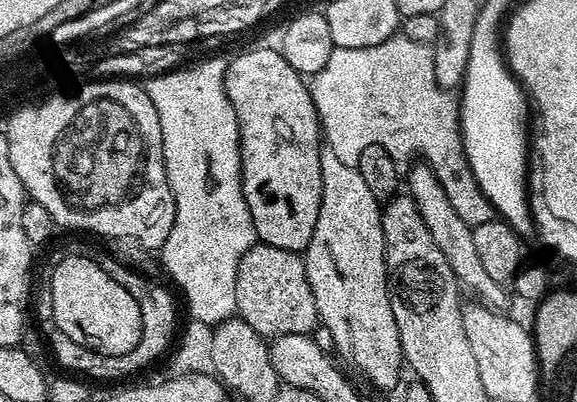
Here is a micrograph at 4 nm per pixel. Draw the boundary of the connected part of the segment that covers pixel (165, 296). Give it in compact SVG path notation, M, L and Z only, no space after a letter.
M111 255L108 261L105 261L105 265L113 265L113 269L117 269L115 283L127 287L127 291L131 291L134 295L145 293L145 297L143 296L143 316L141 318L141 338L139 343L135 343L135 347L131 351L127 351L127 355L97 353L93 349L75 344L71 338L63 335L63 331L53 324L52 317L40 318L39 325L41 325L42 331L45 332L50 347L53 348L54 359L65 368L62 370L73 375L80 375L85 379L94 377L97 381L117 381L120 377L129 377L132 373L147 368L152 361L159 360L161 356L164 358L170 352L171 346L179 333L177 305L173 302L172 295L163 286L156 285L155 282L148 281L145 277L140 277L133 269L128 269L124 260Z

